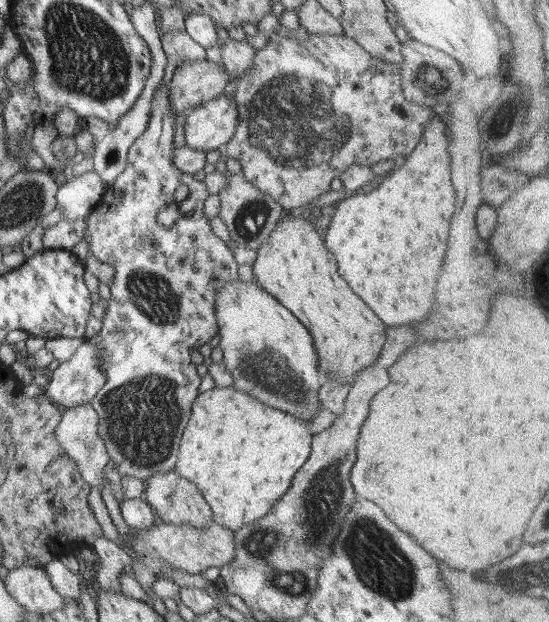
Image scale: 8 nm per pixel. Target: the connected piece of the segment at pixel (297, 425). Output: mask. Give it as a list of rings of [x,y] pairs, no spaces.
[[[233,386],[213,387],[199,392],[193,403],[190,419],[180,438],[174,471],[181,478],[195,484],[211,507],[213,522],[236,531],[243,524],[257,524],[253,520],[263,518],[271,506],[287,492],[295,472],[309,458],[312,437],[310,426],[304,420],[289,416],[287,412],[281,412],[281,409],[263,406],[254,396],[237,391]]]

